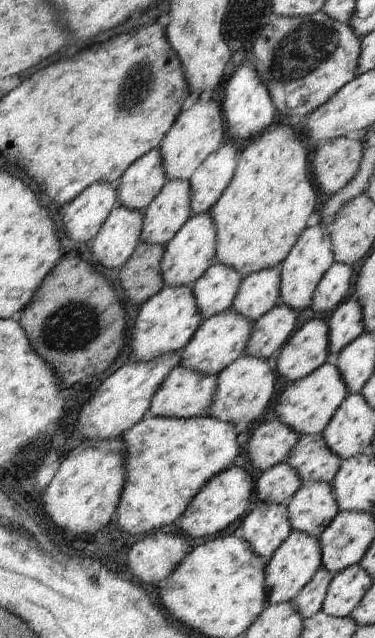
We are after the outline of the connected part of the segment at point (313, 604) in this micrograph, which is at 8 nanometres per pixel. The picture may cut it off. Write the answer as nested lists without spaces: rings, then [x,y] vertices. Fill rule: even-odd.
[[[321,567],[307,585],[291,601],[292,606],[305,618],[322,611],[322,603],[334,573]]]

